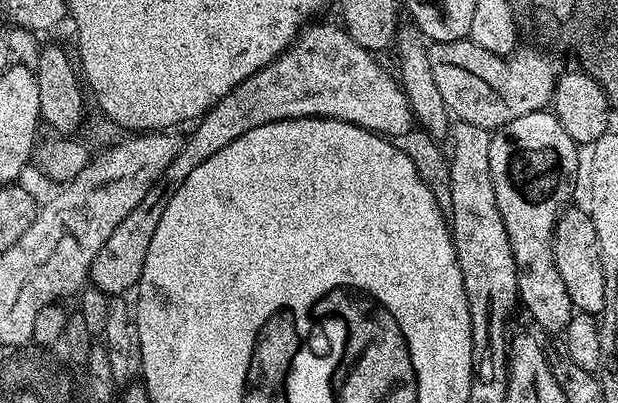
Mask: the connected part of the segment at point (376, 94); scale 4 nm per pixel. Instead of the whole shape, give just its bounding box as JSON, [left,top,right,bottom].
[88,22,414,297]

